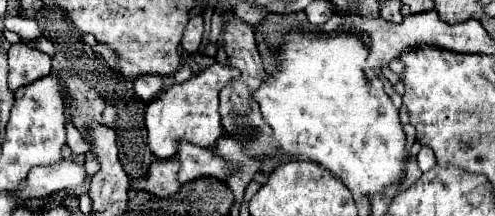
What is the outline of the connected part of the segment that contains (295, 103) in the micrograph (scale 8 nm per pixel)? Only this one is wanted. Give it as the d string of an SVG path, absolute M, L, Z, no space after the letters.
M290 30L276 60L276 72L266 76L264 84L254 94L260 102L264 120L272 126L274 136L280 140L280 150L324 166L356 196L372 196L384 192L384 188L392 182L400 184L406 146L398 110L386 96L380 78L368 66L366 58L368 48L364 42L358 42L358 38L346 38L346 34L312 36L310 32Z

